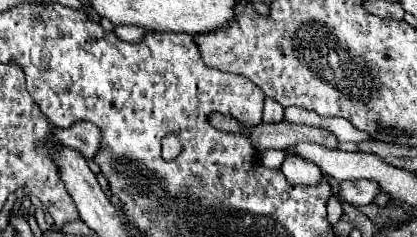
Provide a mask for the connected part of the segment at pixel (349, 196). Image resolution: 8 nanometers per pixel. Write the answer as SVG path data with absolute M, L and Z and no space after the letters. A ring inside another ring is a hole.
M358 179L358 181L342 181L338 197L352 205L370 205L378 193L380 193L378 183L368 179Z

